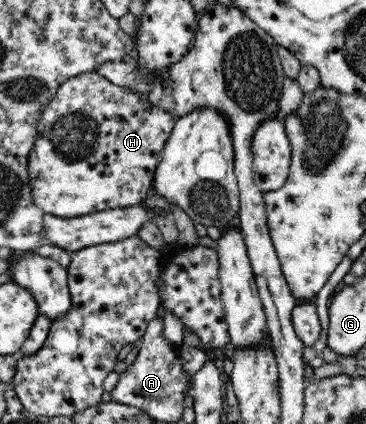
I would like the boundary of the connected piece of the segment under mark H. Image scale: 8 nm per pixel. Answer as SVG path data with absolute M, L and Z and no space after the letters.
M96 71L79 73L67 80L43 109L37 123L38 135L27 159L34 203L45 214L65 218L140 204L152 186L162 149L177 118L158 104L150 104L148 98L112 84Z

